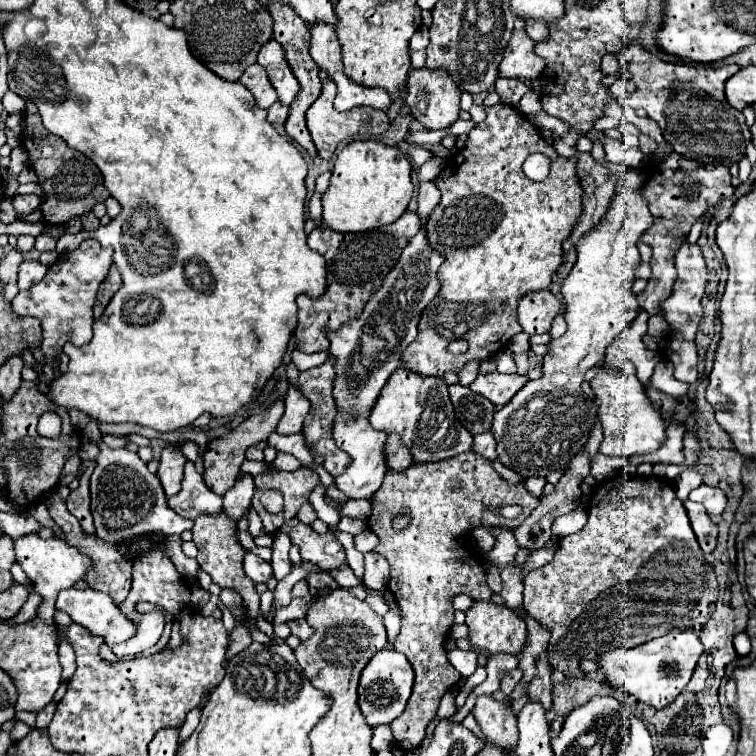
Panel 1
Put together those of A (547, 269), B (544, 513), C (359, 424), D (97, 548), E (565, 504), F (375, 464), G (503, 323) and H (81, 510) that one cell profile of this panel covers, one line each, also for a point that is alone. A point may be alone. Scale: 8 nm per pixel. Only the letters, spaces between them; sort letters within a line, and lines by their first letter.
A G
B E
C F
D
H

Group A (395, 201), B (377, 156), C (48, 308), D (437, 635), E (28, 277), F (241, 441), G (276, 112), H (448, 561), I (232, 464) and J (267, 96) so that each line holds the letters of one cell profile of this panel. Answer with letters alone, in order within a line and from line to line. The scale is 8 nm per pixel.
A B
C
D H
E
F I
G
J

